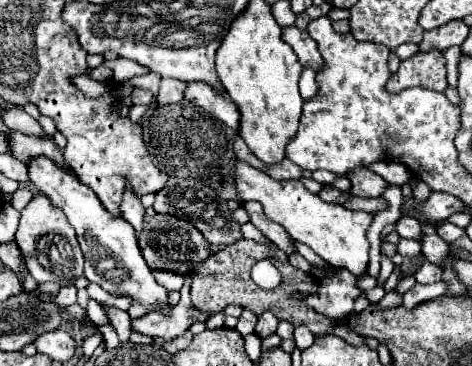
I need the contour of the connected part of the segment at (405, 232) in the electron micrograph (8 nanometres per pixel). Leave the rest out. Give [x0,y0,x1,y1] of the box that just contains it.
[395,215,421,239]

